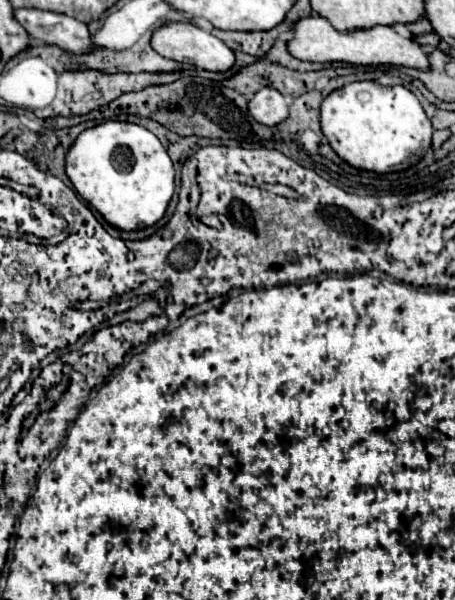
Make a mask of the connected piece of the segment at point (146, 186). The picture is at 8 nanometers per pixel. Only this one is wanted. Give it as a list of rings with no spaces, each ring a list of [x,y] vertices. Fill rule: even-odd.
[[[104,121],[100,125],[84,129],[66,153],[66,175],[72,181],[80,197],[94,207],[112,227],[122,231],[134,231],[154,225],[162,219],[172,195],[174,195],[174,165],[154,133],[128,121]]]

